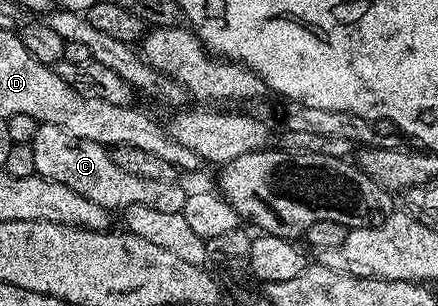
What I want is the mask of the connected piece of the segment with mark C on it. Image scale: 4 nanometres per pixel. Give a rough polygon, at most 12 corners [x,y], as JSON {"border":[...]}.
{"border":[[39,124],[37,176],[125,211],[181,213],[177,180],[128,175],[107,146]]}

